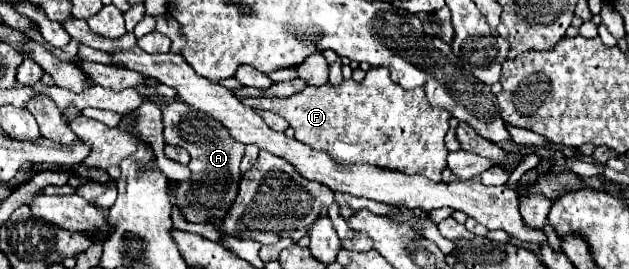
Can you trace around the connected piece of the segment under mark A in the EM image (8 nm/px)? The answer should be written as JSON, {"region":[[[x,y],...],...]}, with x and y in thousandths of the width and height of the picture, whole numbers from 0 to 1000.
{"region":[[[270,379],[258,401],[258,454],[261,454],[261,513],[273,543],[289,543],[305,580],[302,632],[305,662],[283,684],[283,758],[289,758],[289,796],[299,825],[340,825],[347,833],[366,758],[375,736],[372,699],[382,677],[382,595],[388,572],[388,543],[375,528],[366,491],[347,454],[337,446],[324,416],[312,416],[299,401],[293,379]]]}

